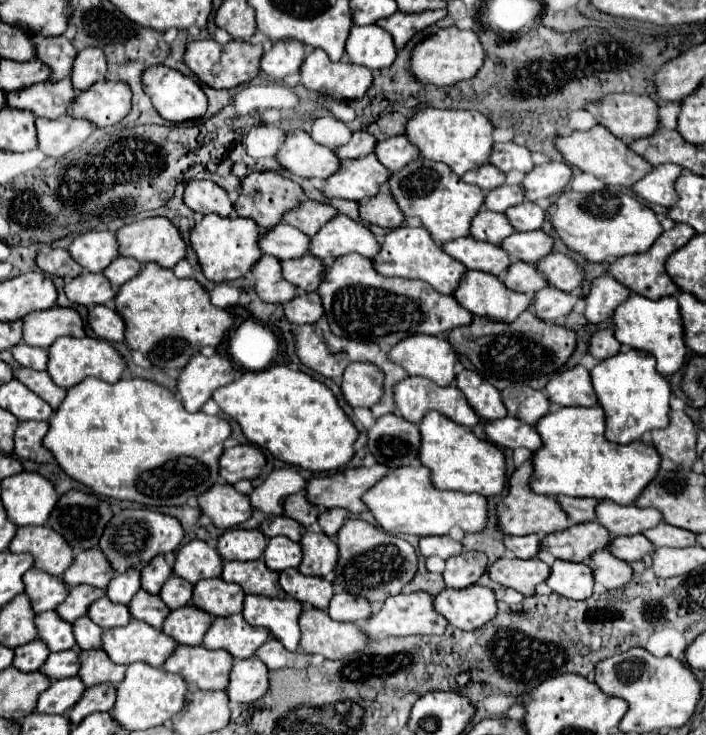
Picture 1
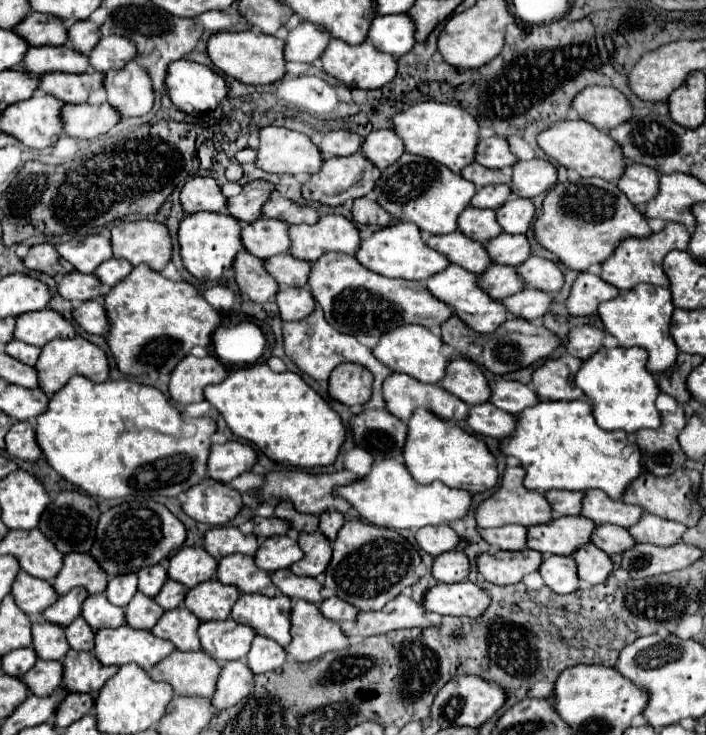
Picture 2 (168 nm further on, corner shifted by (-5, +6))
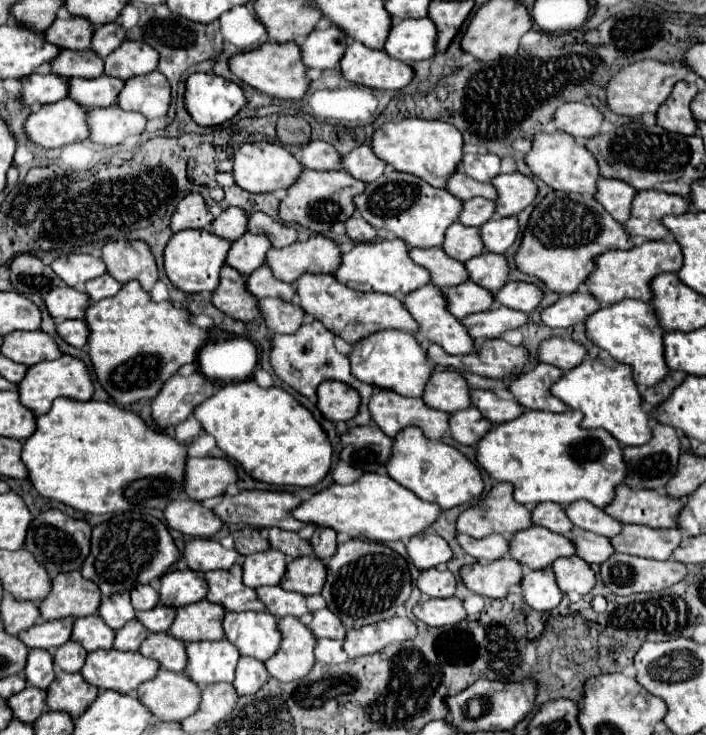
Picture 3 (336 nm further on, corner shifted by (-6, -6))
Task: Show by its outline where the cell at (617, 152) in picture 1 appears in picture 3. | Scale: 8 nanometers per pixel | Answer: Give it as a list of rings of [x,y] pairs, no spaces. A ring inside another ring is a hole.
[[[555,132],[555,134],[537,134],[533,138],[533,150],[525,156],[527,166],[531,172],[549,184],[553,190],[563,192],[579,192],[579,194],[595,194],[595,184],[599,182],[599,166],[595,164],[595,156],[587,152],[585,146],[577,144],[573,136],[567,136],[567,132]]]

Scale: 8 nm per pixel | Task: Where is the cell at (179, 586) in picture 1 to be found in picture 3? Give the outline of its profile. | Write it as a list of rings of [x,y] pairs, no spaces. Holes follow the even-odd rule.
[[[157,604],[155,608],[151,610],[145,610],[145,612],[137,612],[137,620],[141,620],[141,624],[145,624],[145,628],[149,632],[167,632],[175,620],[175,608],[171,606],[163,606],[163,604]]]

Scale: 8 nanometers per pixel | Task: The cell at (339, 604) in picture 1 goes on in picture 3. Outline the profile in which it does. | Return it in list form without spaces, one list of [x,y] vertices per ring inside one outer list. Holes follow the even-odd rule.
[[[329,608],[317,610],[313,614],[309,628],[311,628],[311,632],[315,632],[317,638],[345,638],[345,628],[343,628],[339,616],[335,616]]]

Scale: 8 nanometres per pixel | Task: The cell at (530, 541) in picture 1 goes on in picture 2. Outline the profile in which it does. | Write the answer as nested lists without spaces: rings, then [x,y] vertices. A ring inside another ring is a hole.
[[[508,524],[500,528],[478,528],[478,534],[494,548],[500,550],[522,550],[526,548],[526,528]]]

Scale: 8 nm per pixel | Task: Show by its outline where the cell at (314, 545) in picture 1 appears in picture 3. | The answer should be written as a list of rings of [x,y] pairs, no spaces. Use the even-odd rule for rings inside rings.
[[[301,556],[289,562],[281,586],[305,596],[319,594],[325,584],[325,572],[327,566],[317,556]]]

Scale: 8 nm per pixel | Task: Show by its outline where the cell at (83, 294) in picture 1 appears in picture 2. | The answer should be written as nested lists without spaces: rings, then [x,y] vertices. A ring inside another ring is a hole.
[[[70,272],[58,282],[58,294],[70,302],[86,302],[102,296],[102,284],[94,274]]]

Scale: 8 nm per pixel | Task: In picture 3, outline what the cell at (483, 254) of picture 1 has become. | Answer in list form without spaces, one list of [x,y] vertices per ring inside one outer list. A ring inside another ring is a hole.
[[[413,248],[411,258],[431,272],[431,282],[441,288],[459,286],[469,280],[463,262],[451,260],[441,248]]]

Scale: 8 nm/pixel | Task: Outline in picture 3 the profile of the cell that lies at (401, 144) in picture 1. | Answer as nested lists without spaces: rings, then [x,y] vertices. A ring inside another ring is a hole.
[[[363,144],[355,150],[351,150],[347,156],[343,156],[343,168],[347,172],[351,172],[353,178],[371,182],[371,180],[377,180],[379,176],[383,176],[383,172],[387,170],[387,164],[383,164],[383,160],[379,160],[379,156],[375,156],[375,152],[369,144]]]

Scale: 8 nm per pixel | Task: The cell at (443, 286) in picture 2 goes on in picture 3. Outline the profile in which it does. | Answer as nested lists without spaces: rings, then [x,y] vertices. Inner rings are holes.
[[[427,284],[427,286],[407,294],[403,302],[421,326],[419,332],[415,334],[415,338],[419,342],[431,340],[431,342],[443,346],[443,350],[449,354],[467,354],[467,352],[471,352],[471,348],[475,348],[475,340],[471,340],[471,336],[467,336],[467,328],[463,328],[463,324],[459,324],[459,318],[455,318],[455,316],[451,316],[451,312],[447,312],[447,298],[443,296],[443,288],[435,288],[435,284]]]

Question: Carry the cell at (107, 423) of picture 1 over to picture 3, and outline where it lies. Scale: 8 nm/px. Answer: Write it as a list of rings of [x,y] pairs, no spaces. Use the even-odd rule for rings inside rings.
[[[67,400],[53,402],[45,416],[37,418],[37,430],[23,444],[21,460],[29,468],[29,478],[35,490],[49,498],[63,502],[75,510],[89,514],[127,512],[131,508],[167,508],[171,500],[187,498],[185,494],[185,464],[187,444],[169,438],[165,432],[151,428],[137,412],[125,410],[113,402],[99,400]]]

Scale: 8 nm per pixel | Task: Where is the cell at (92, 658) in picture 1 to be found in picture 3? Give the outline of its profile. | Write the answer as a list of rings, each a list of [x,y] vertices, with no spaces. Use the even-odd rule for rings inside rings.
[[[55,670],[55,680],[47,688],[49,710],[65,710],[71,716],[81,716],[99,694],[99,688],[87,684],[79,672]]]

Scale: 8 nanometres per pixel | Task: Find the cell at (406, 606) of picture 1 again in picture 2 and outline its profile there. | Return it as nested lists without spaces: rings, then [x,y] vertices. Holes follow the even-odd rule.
[[[400,594],[378,612],[358,612],[352,634],[366,638],[366,636],[386,634],[392,630],[416,628],[416,626],[420,628],[430,626],[430,622],[424,618],[424,608],[416,604],[412,598]]]

